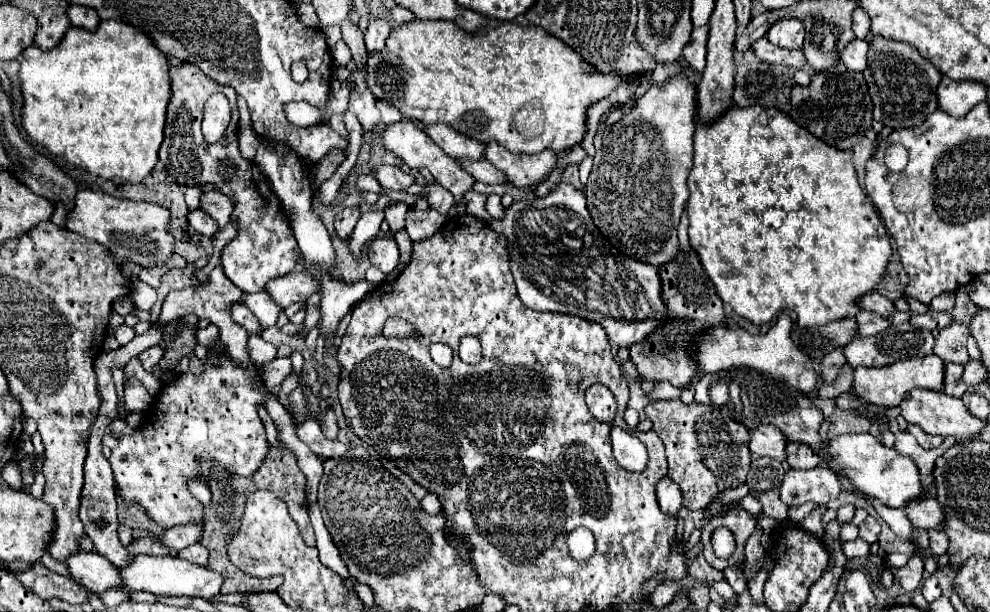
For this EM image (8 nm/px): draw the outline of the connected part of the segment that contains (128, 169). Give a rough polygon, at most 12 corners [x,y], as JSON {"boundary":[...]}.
{"boundary":[[122,20],[22,52],[22,126],[140,184],[168,58]]}

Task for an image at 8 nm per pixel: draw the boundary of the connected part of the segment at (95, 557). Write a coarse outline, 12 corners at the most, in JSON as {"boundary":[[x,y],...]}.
{"boundary":[[96,552],[66,566],[74,580],[102,594],[124,586],[120,570]]}

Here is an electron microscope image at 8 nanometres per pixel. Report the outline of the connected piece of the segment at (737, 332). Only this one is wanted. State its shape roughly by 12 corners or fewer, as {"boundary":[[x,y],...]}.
{"boundary":[[790,316],[764,336],[714,328],[696,342],[704,374],[760,368],[796,390],[820,374],[792,348]]}

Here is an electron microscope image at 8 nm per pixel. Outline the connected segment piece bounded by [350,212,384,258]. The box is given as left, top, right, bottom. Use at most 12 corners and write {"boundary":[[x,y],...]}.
{"boundary":[[366,212],[350,236],[350,250],[362,256],[378,234],[384,212]]}

